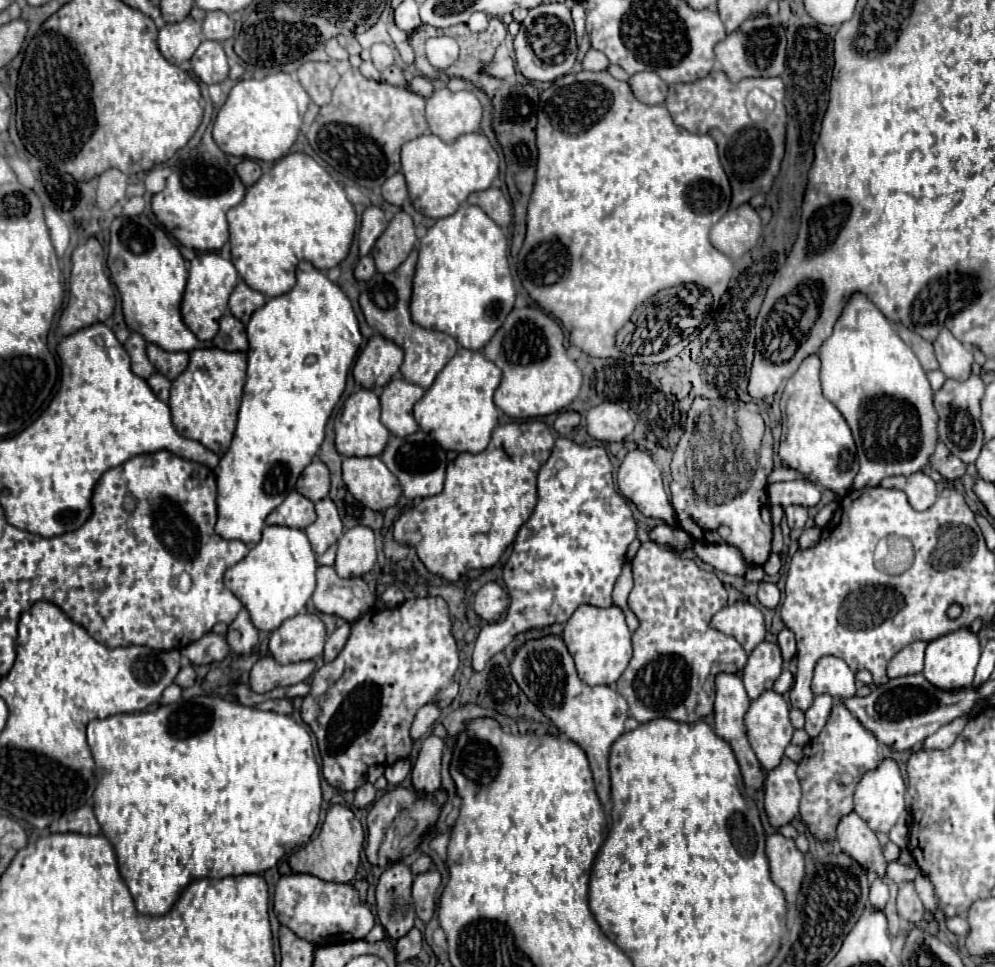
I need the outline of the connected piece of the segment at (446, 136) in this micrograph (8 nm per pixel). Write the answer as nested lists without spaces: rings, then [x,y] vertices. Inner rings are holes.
[[[440,88],[426,98],[424,116],[430,132],[450,144],[462,134],[480,132],[482,104],[468,90],[452,92],[448,88]]]

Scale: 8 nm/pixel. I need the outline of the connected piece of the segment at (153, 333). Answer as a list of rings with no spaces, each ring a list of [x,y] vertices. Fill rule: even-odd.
[[[120,216],[112,222],[108,270],[120,292],[124,320],[130,330],[140,332],[146,342],[152,342],[170,352],[192,352],[202,346],[200,340],[184,324],[180,312],[180,302],[188,280],[186,260],[170,242],[166,232],[152,224],[148,216]]]

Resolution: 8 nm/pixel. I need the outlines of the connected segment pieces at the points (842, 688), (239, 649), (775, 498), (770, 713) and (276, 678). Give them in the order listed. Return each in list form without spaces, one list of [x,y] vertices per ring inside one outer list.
[[[822,656],[814,668],[814,694],[830,694],[832,698],[852,698],[856,694],[854,672],[842,658]]]
[[[242,608],[234,622],[228,626],[226,642],[236,654],[248,654],[258,644],[258,630],[252,626],[246,608]]]
[[[810,480],[778,482],[778,484],[768,486],[770,504],[780,504],[780,506],[800,504],[800,506],[810,508],[810,506],[816,506],[818,500],[820,500],[820,490]]]
[[[774,690],[762,692],[756,700],[750,702],[750,708],[744,716],[744,726],[746,726],[750,746],[756,754],[756,758],[760,760],[760,764],[766,770],[776,768],[780,764],[780,758],[784,756],[784,748],[790,744],[792,732],[794,732],[794,728],[790,724],[790,718],[788,718],[788,704],[786,704],[784,696],[774,692]]]
[[[272,656],[258,660],[250,670],[250,688],[254,692],[270,692],[276,686],[292,686],[304,682],[314,672],[314,660],[296,662],[296,664],[278,664]]]

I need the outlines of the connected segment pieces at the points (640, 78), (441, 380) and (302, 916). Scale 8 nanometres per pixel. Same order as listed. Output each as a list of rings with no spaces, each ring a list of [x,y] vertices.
[[[636,72],[628,80],[632,94],[642,102],[642,104],[664,104],[664,98],[668,94],[668,86],[656,72]]]
[[[460,348],[460,352],[456,352],[456,356],[444,366],[444,372],[436,376],[432,388],[424,388],[424,396],[416,402],[414,418],[420,430],[428,432],[444,450],[482,452],[498,424],[498,410],[492,396],[500,380],[502,372],[494,362],[486,360],[480,352]]]
[[[312,874],[280,876],[274,892],[274,912],[282,926],[314,946],[360,940],[374,926],[372,912],[360,902],[360,894],[350,882],[324,882]]]

